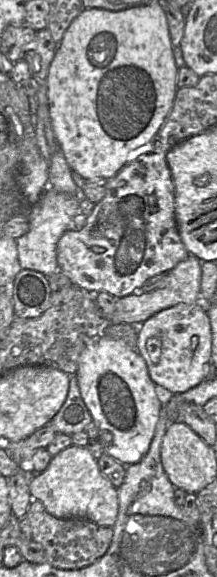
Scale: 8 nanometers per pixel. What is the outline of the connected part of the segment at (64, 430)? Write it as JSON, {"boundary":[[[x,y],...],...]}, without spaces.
{"boundary":[[[69,375],[69,389],[65,402],[48,423],[57,434],[72,435],[84,431],[93,422],[82,399],[76,375]]]}

